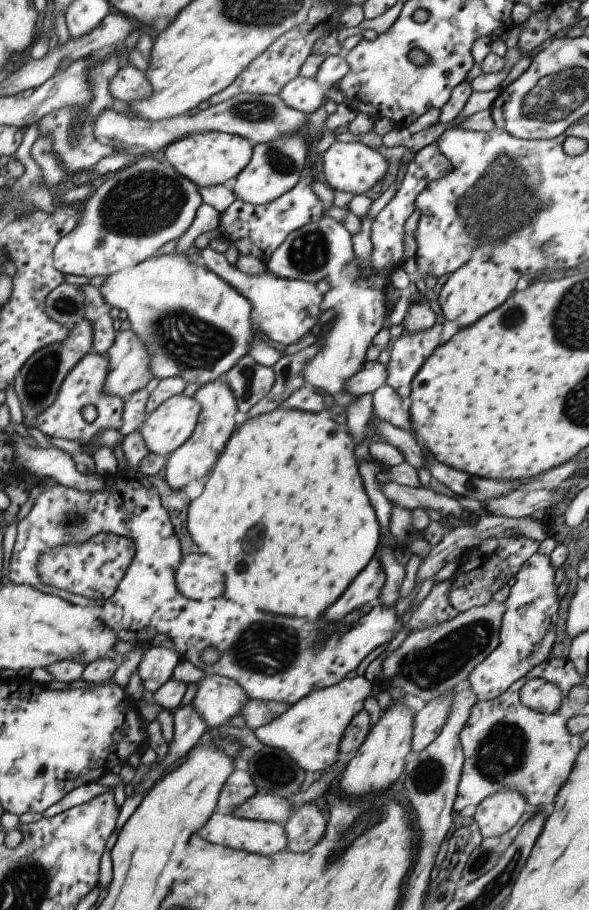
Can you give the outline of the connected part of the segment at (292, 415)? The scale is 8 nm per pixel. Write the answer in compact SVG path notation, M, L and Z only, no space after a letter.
M277 407L259 416L242 419L241 424L234 427L221 456L211 470L211 476L203 484L201 494L189 502L186 511L186 530L197 546L198 553L218 560L224 583L222 598L229 601L249 600L257 610L269 612L269 614L279 614L289 618L309 618L309 616L315 618L343 594L349 582L365 568L365 564L375 554L377 542L379 542L377 518L372 505L369 504L365 489L361 486L362 480L353 454L354 445L351 444L350 436L346 435L346 432L342 431L338 425L325 409L313 413Z

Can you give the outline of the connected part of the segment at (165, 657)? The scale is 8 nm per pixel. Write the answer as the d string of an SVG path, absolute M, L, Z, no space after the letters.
M150 646L143 654L136 669L137 677L142 683L142 688L155 693L168 679L171 672L181 661L178 653L168 650L167 647L154 648Z

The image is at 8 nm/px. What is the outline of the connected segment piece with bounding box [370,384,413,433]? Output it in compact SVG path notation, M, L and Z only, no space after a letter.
M382 384L370 393L372 396L373 416L388 422L397 428L412 433L411 420L409 420L408 400L401 399L393 388Z

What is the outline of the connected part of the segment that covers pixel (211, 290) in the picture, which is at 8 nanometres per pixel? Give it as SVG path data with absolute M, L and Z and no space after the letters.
M174 251L153 255L135 266L107 275L98 288L107 306L125 312L133 335L148 353L149 375L159 381L176 377L187 385L202 386L227 373L246 354L253 340L255 331L250 324L248 301L199 261L189 262L186 255L179 256Z

